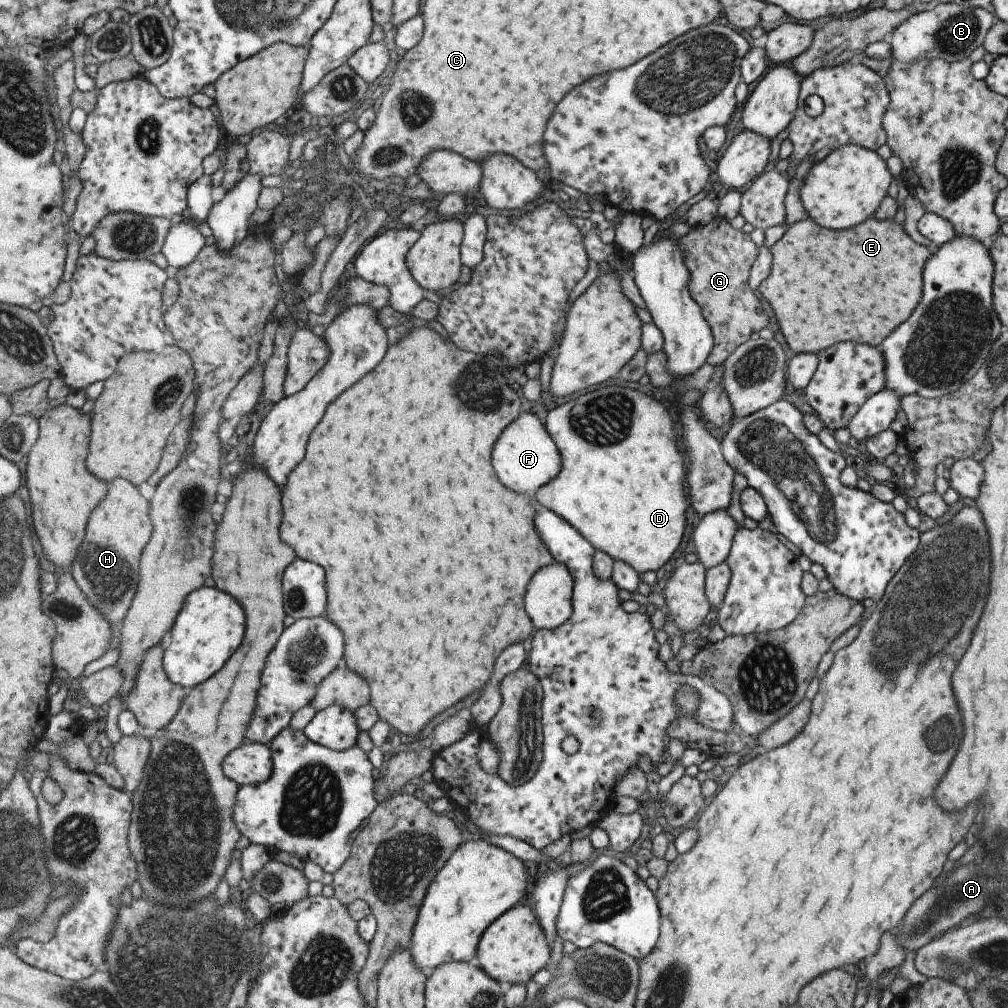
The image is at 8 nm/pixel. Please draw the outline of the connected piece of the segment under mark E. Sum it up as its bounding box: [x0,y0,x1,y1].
[757,218,932,354]

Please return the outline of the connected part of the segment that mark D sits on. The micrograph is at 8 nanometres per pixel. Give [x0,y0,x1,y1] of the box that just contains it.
[534,386,688,574]

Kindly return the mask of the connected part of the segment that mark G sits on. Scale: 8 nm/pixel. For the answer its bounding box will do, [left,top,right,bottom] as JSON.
[678,216,769,366]

